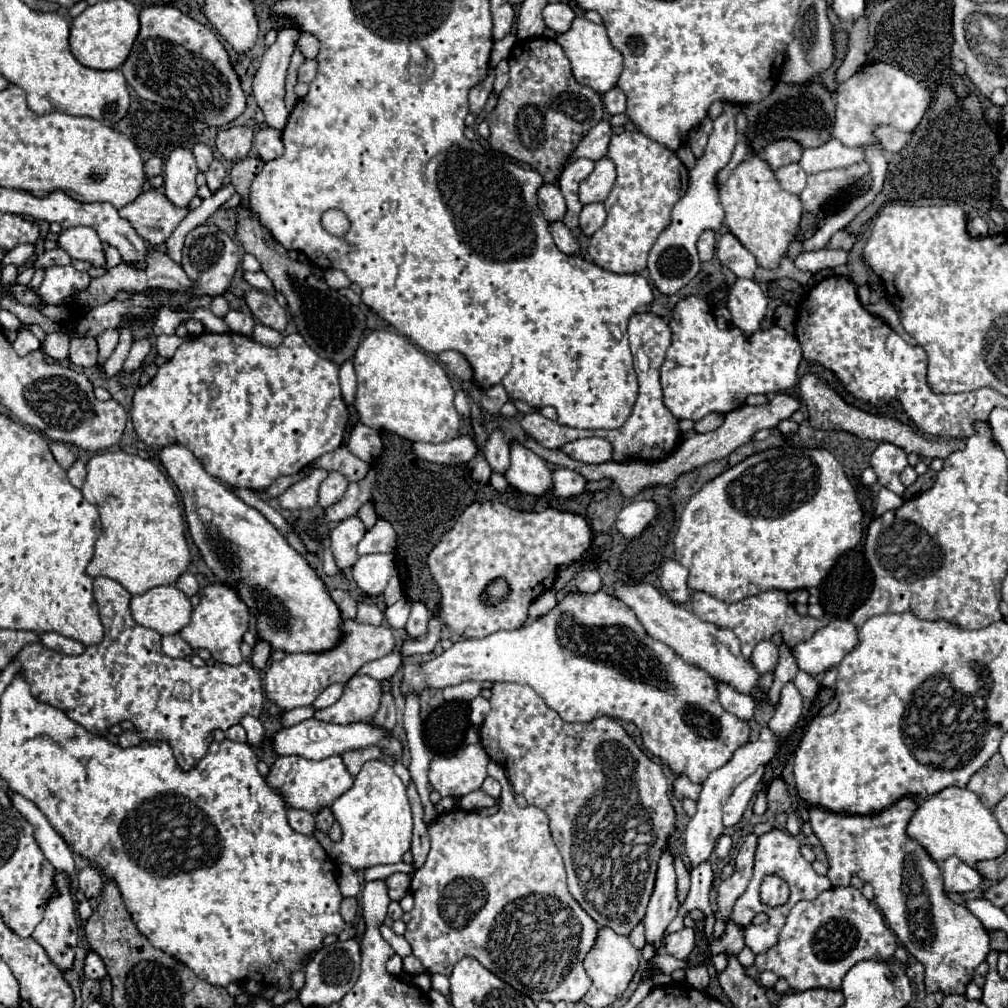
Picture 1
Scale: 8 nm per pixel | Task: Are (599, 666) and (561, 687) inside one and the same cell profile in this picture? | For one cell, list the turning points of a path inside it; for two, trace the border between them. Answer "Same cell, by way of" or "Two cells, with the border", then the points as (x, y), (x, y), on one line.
Same cell, by way of (597, 685)

